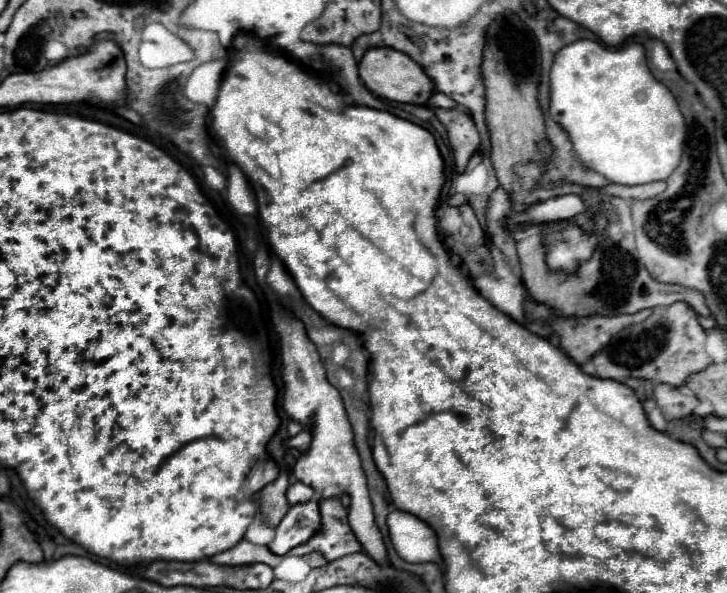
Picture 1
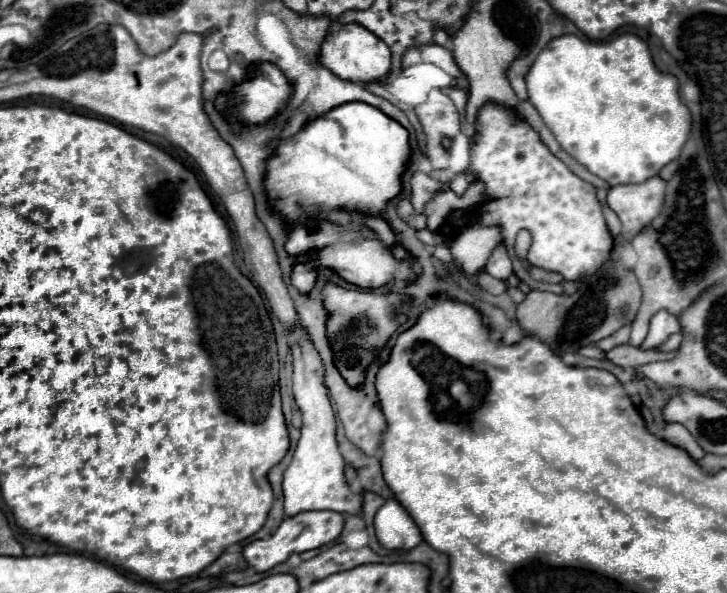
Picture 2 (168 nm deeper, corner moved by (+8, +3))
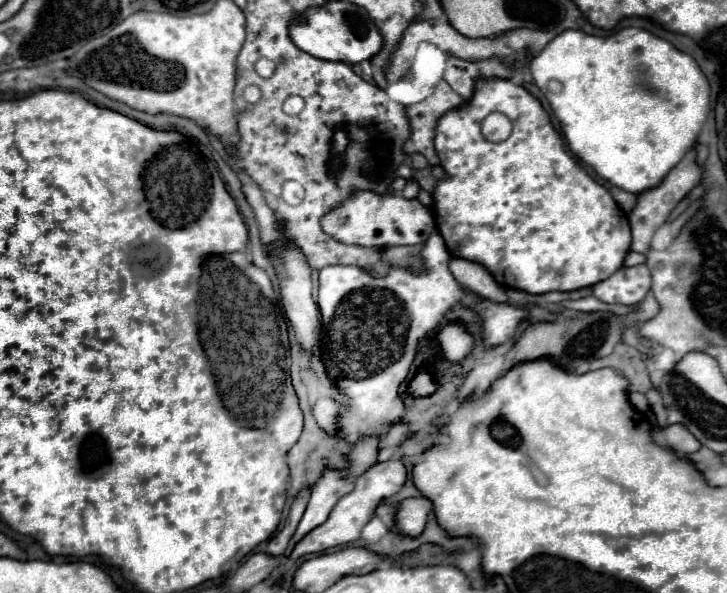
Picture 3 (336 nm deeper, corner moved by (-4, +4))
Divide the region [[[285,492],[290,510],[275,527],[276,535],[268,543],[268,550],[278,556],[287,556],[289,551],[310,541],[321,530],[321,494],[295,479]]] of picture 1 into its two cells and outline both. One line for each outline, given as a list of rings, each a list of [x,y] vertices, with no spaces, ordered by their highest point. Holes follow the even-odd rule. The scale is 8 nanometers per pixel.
[[[292,479],[285,492],[286,500],[289,501],[290,506],[306,503],[311,500],[321,500],[321,494],[318,494],[313,487],[302,483],[300,480]]]
[[[319,501],[299,503],[289,509],[275,527],[274,539],[268,543],[268,550],[278,556],[287,556],[289,551],[310,541],[321,530]]]

